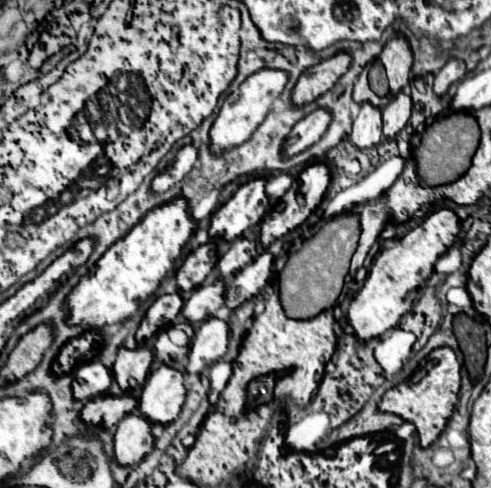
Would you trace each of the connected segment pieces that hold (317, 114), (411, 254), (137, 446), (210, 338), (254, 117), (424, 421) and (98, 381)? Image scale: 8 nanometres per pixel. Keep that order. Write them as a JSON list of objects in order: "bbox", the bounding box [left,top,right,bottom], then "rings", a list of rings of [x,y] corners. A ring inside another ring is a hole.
[{"bbox":[285,108,331,156],"rings":[[[317,108],[311,114],[307,114],[303,120],[299,120],[291,134],[285,140],[285,156],[295,156],[303,150],[307,150],[309,146],[313,146],[329,128],[331,124],[331,112],[327,108]]]},{"bbox":[347,208,459,342],"rings":[[[441,208],[427,216],[417,228],[407,232],[405,242],[395,242],[391,248],[383,248],[377,254],[363,288],[351,300],[347,310],[347,322],[355,330],[357,342],[379,338],[387,330],[397,328],[399,318],[409,310],[413,298],[417,298],[417,290],[421,290],[423,280],[429,278],[429,274],[433,274],[437,258],[443,256],[449,250],[449,246],[453,246],[453,242],[457,242],[459,232],[459,216],[449,208]]]},{"bbox":[115,414,155,466],"rings":[[[127,414],[119,426],[117,426],[117,432],[115,432],[115,460],[121,464],[121,466],[131,466],[135,462],[139,462],[145,454],[151,452],[153,444],[155,444],[155,436],[151,432],[153,424],[143,416],[143,414]]]},{"bbox":[185,318,229,374],"rings":[[[207,318],[199,324],[195,338],[189,348],[189,362],[185,366],[187,372],[199,374],[203,368],[225,356],[229,344],[229,324],[221,318]]]},{"bbox":[211,68,289,152],"rings":[[[261,68],[255,74],[251,74],[233,94],[229,94],[219,110],[219,116],[211,128],[211,146],[213,152],[223,152],[229,146],[237,146],[245,142],[253,134],[253,130],[265,120],[273,100],[283,92],[285,84],[289,80],[289,72],[277,70],[277,68]]]},{"bbox":[379,348,461,448],"rings":[[[437,348],[433,350],[419,368],[401,384],[387,390],[379,402],[379,410],[387,414],[395,414],[403,418],[405,422],[411,422],[417,428],[419,434],[419,446],[427,448],[433,444],[439,434],[443,432],[449,416],[453,414],[453,408],[457,404],[457,392],[461,382],[461,362],[457,360],[455,352],[451,348]]]},{"bbox":[73,360,113,400],"rings":[[[91,360],[77,366],[75,382],[79,384],[73,384],[73,396],[77,400],[87,400],[105,394],[113,382],[113,374],[101,360]]]}]

